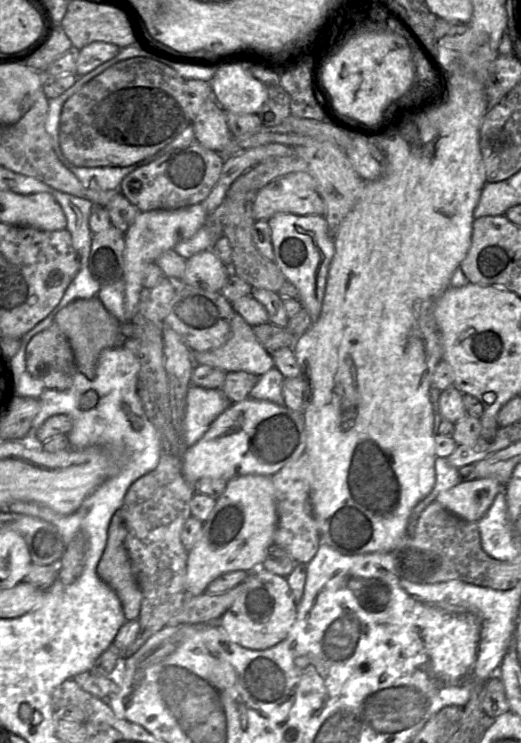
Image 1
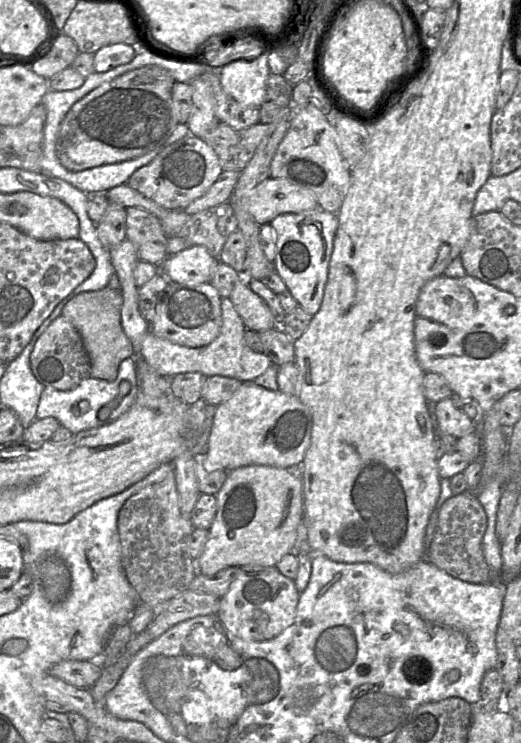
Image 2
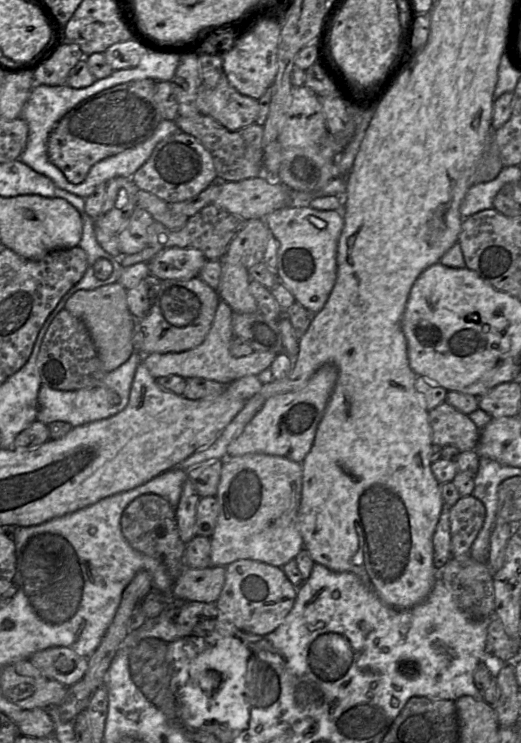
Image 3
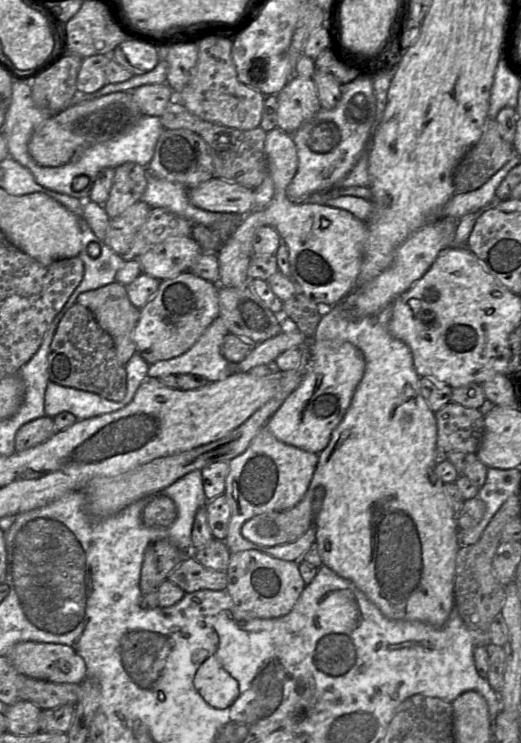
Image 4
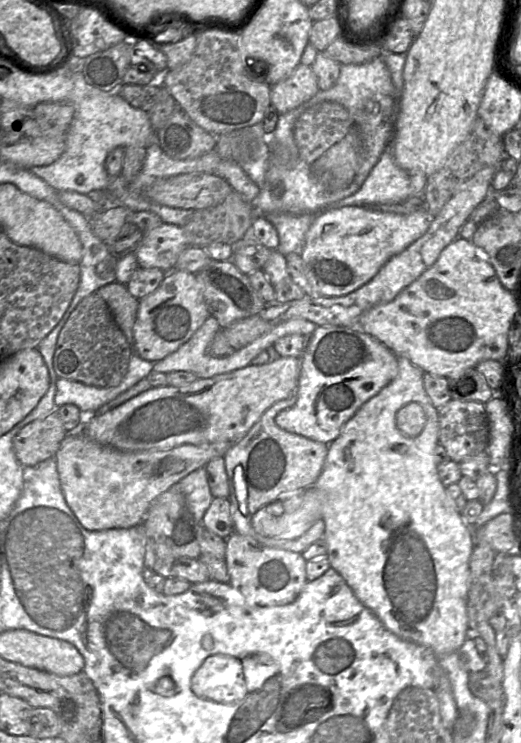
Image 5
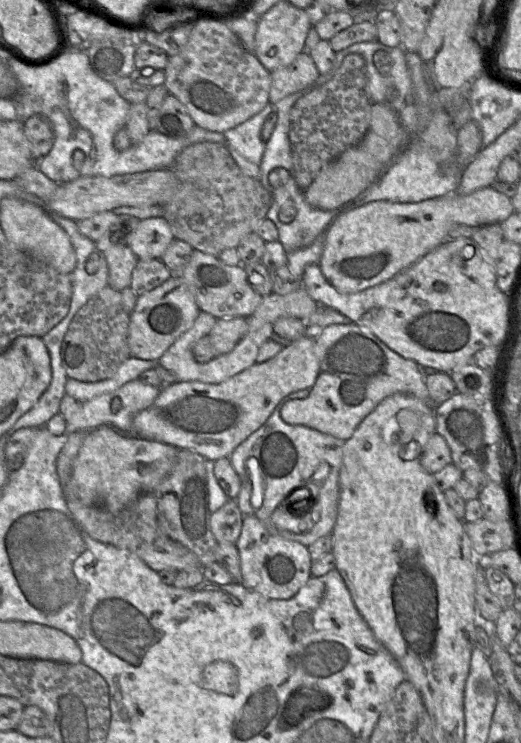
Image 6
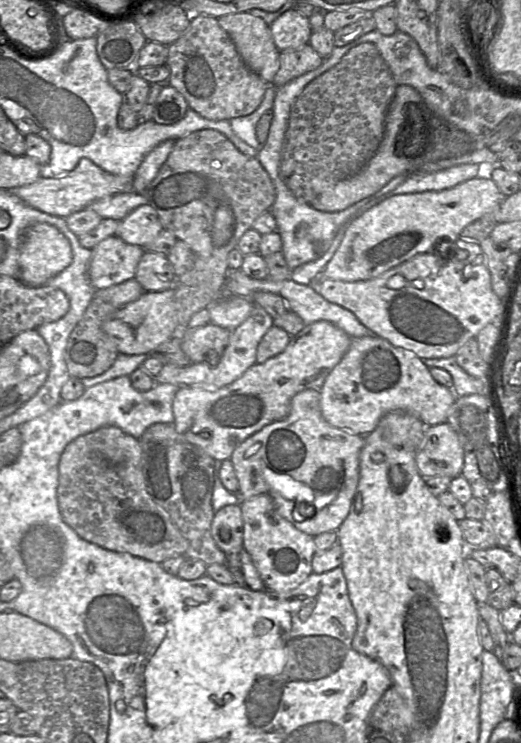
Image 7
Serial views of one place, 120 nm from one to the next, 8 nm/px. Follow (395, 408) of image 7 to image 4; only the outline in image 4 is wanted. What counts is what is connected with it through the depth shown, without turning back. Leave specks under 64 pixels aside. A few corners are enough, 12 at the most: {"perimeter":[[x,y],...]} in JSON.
{"perimeter":[[308,342],[303,380],[265,426],[318,454],[364,375],[350,342]]}

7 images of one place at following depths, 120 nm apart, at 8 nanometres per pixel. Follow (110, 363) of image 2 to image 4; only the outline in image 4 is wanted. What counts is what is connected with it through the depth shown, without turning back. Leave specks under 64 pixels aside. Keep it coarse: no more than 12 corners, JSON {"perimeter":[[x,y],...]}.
{"perimeter":[[115,281],[85,291],[87,307],[112,337],[117,360],[136,353],[133,332],[140,309]]}

